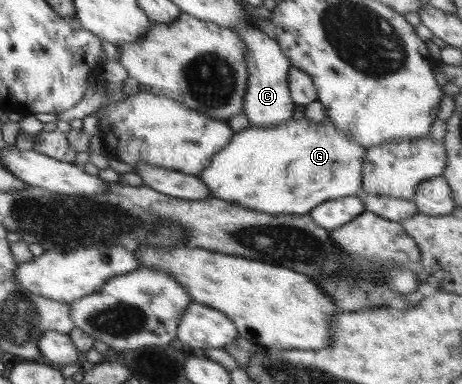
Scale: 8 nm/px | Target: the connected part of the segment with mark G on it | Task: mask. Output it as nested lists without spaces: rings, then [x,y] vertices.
[[[308,118],[289,119],[269,127],[249,126],[236,132],[232,139],[215,153],[210,163],[198,174],[213,197],[269,214],[304,215],[326,200],[357,195],[362,188],[362,166],[366,148],[345,136],[329,120],[316,123]]]

